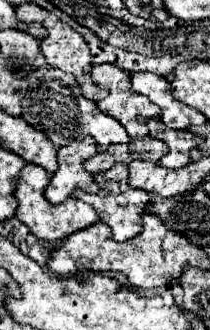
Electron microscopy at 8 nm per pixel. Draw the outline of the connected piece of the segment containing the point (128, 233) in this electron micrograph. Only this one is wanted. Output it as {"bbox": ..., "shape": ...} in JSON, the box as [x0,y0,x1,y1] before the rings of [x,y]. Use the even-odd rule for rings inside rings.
{"bbox":[73,164,151,242],"shape":[[[113,164],[113,168],[93,174],[93,178],[101,188],[97,194],[87,194],[81,190],[75,190],[73,196],[87,202],[89,206],[93,206],[97,210],[99,220],[111,228],[113,240],[125,242],[125,240],[137,236],[141,232],[141,214],[143,214],[143,208],[151,202],[151,194],[145,190],[139,190],[139,188],[131,188],[127,184],[127,166],[125,164]]]}

